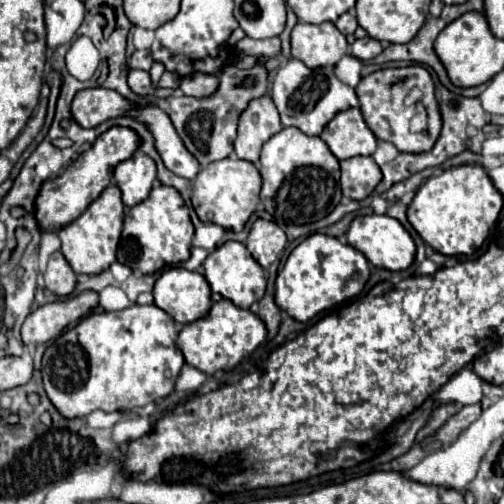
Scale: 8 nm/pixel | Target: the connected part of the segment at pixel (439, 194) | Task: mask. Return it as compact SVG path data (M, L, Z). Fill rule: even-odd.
M462 164L462 166L454 166L450 170L444 170L440 176L428 178L426 184L418 188L414 200L408 206L408 222L416 228L420 238L426 244L430 244L436 252L440 252L444 256L456 256L456 254L470 256L488 238L488 232L494 226L494 222L498 220L500 210L502 210L502 194L496 190L496 186L488 178L486 170L478 164Z

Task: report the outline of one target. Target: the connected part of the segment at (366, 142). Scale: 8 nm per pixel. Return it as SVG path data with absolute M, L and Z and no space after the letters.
M360 108L338 112L322 130L320 138L338 160L352 156L370 156L376 150L376 138L366 126Z

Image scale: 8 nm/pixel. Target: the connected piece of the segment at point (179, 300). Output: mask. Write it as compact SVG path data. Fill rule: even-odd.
M168 268L154 284L154 304L178 324L190 324L208 314L212 306L210 286L200 272Z

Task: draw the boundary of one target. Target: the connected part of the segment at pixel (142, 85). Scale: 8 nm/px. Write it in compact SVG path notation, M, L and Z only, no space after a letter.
M130 70L130 74L128 74L128 86L130 86L136 94L140 94L140 96L150 94L150 92L152 92L150 72L146 72L146 70Z

